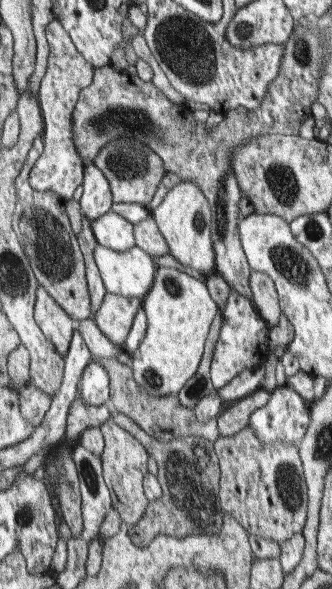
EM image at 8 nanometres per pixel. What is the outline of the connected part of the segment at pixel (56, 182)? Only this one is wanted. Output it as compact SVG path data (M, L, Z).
M53 19L46 28L49 56L46 73L37 92L38 103L44 120L42 139L44 149L35 161L28 181L37 191L55 191L65 201L73 198L73 192L84 179L84 164L75 148L72 131L72 114L78 101L80 90L90 85L93 80L94 66L91 66L77 51L64 26Z

